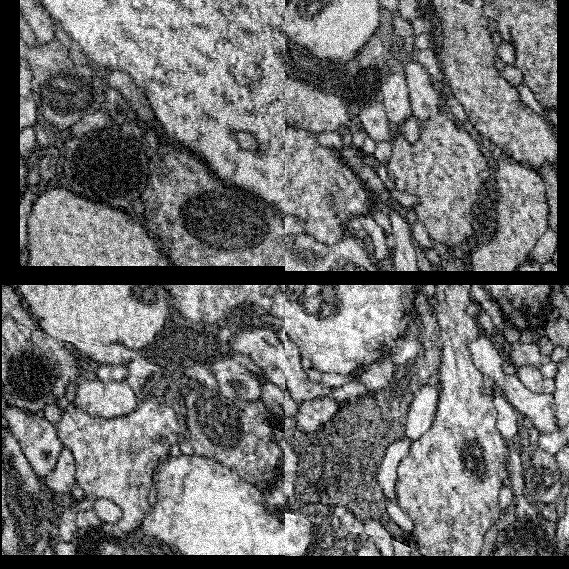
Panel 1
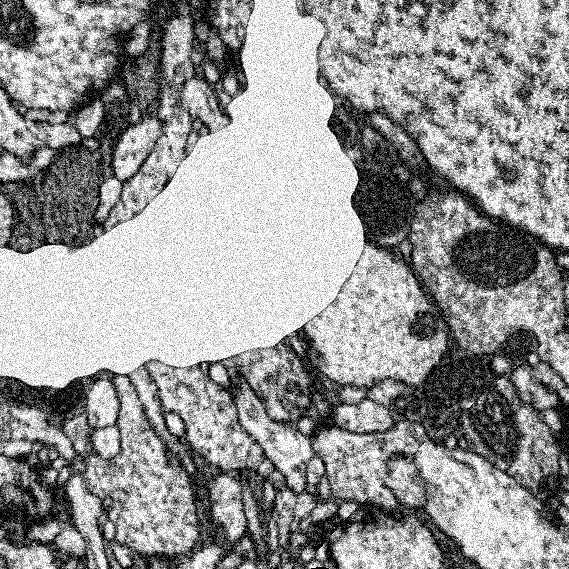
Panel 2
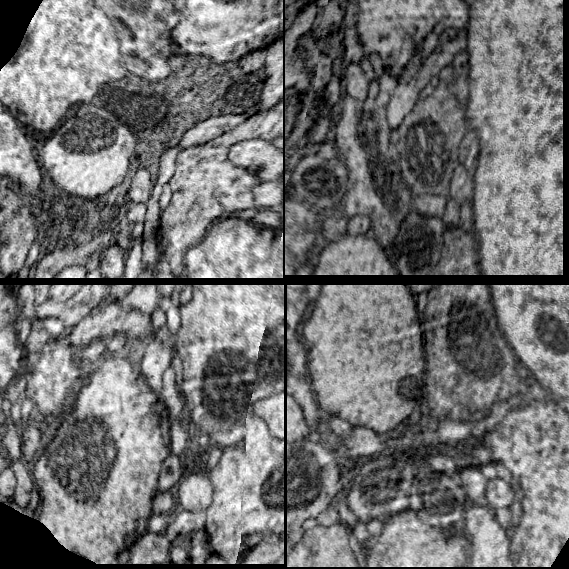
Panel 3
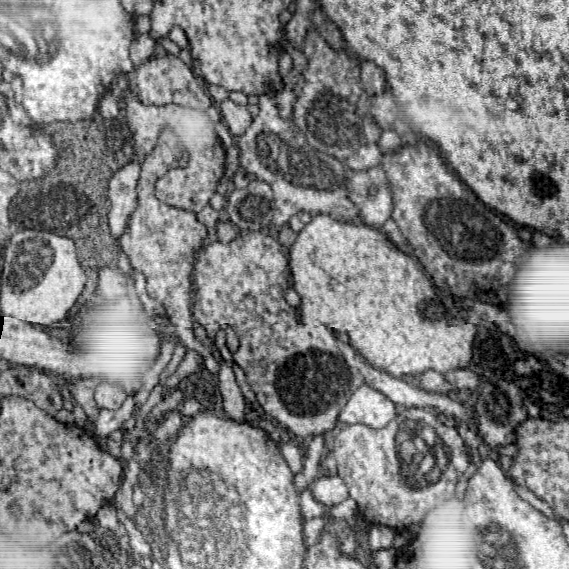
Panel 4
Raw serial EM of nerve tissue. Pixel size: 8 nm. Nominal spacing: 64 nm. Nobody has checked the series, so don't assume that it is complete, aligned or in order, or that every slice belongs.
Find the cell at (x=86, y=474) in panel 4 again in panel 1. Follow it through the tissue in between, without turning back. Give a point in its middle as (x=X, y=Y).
(x=312, y=182)

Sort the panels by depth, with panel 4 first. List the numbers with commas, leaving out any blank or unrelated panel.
4, 3, 1, 2

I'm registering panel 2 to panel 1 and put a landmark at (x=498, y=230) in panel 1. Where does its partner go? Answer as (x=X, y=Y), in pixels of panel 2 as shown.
(x=196, y=538)

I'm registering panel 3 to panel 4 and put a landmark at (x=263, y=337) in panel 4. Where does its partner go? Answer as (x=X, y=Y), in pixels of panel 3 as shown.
(x=216, y=311)

